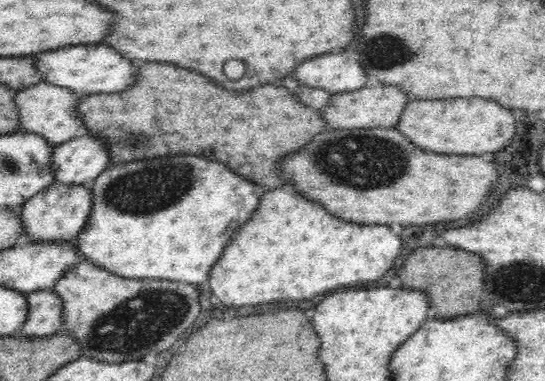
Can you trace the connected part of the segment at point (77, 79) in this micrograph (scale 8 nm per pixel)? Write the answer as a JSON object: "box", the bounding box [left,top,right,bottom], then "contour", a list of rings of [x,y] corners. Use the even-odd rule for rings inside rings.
{"box":[35,44,139,98],"contour":[[[89,44],[56,49],[41,54],[41,56],[35,56],[35,63],[38,64],[39,71],[43,73],[43,80],[71,89],[82,98],[99,93],[106,95],[125,92],[127,88],[133,88],[135,80],[139,78],[139,68],[107,44]]]}

